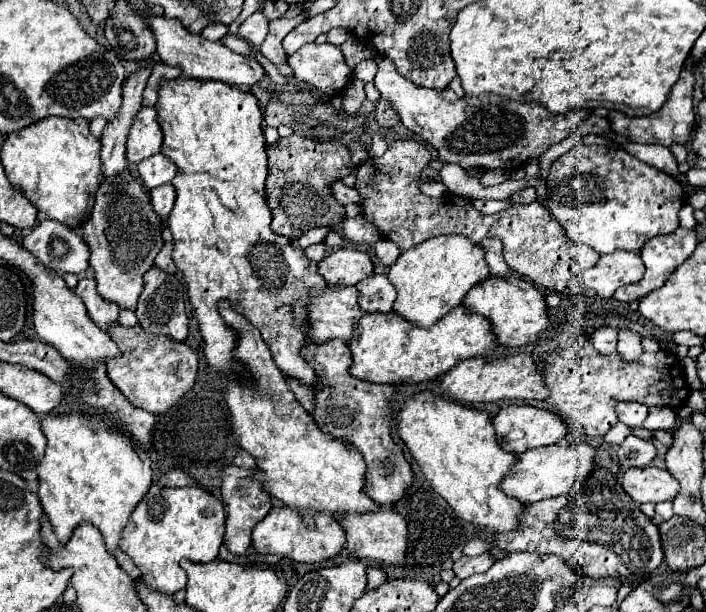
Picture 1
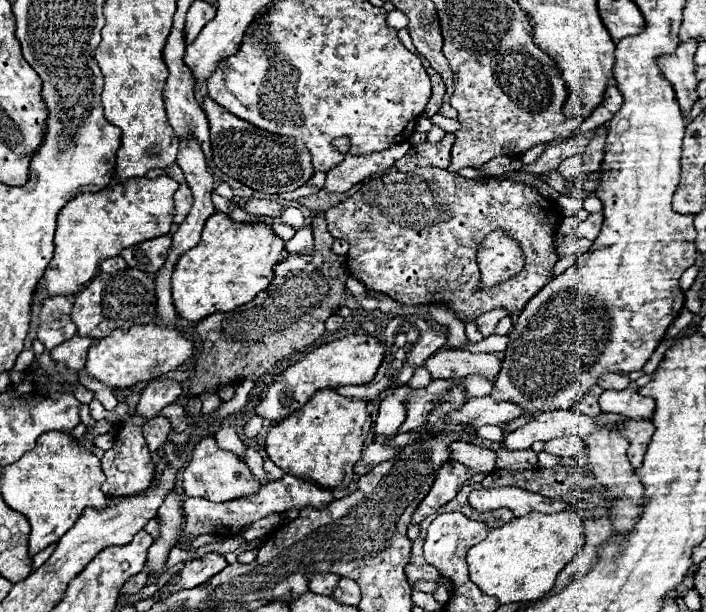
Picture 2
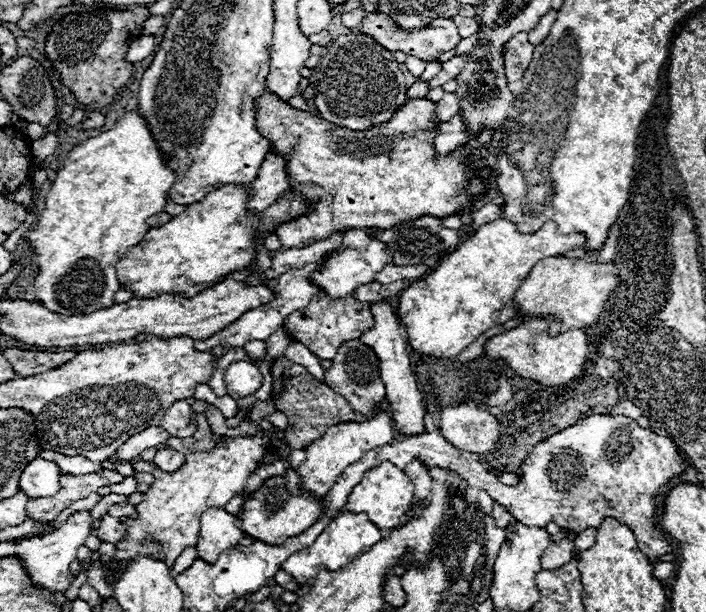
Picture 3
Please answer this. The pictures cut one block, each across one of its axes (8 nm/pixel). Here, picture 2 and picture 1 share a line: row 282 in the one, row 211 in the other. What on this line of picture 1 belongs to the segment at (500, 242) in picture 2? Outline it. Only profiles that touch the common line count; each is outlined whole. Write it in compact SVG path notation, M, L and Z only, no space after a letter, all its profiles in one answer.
M472 200L472 204L482 214L496 214L496 212L508 208L512 202L508 202L508 200Z

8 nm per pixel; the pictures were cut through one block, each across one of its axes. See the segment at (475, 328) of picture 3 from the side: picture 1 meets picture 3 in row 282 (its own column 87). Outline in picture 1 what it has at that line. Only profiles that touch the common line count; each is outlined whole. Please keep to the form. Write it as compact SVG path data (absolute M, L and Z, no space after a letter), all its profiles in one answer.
M80 412L58 414L58 416L48 414L42 418L40 424L48 440L48 446L46 446L44 458L36 466L36 474L40 482L38 498L60 544L66 544L74 528L82 524L84 520L88 520L104 536L106 548L116 550L130 514L134 512L136 504L142 500L142 496L148 492L152 484L152 470L150 470L148 454L140 446L132 444L132 440L120 428L116 428L108 418L100 414L80 414Z

